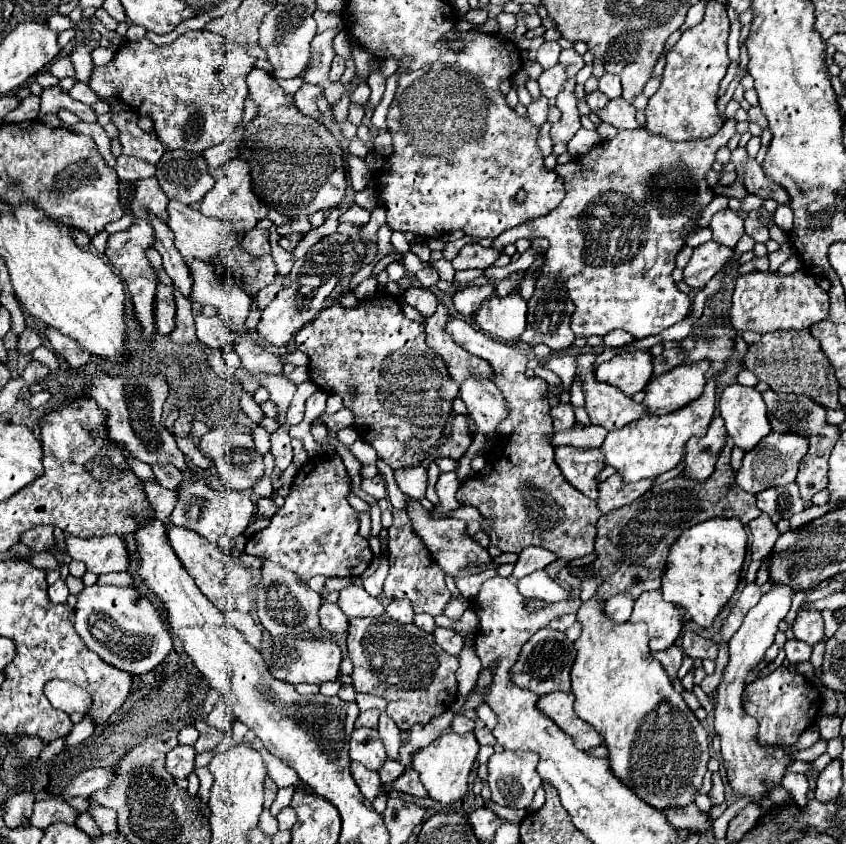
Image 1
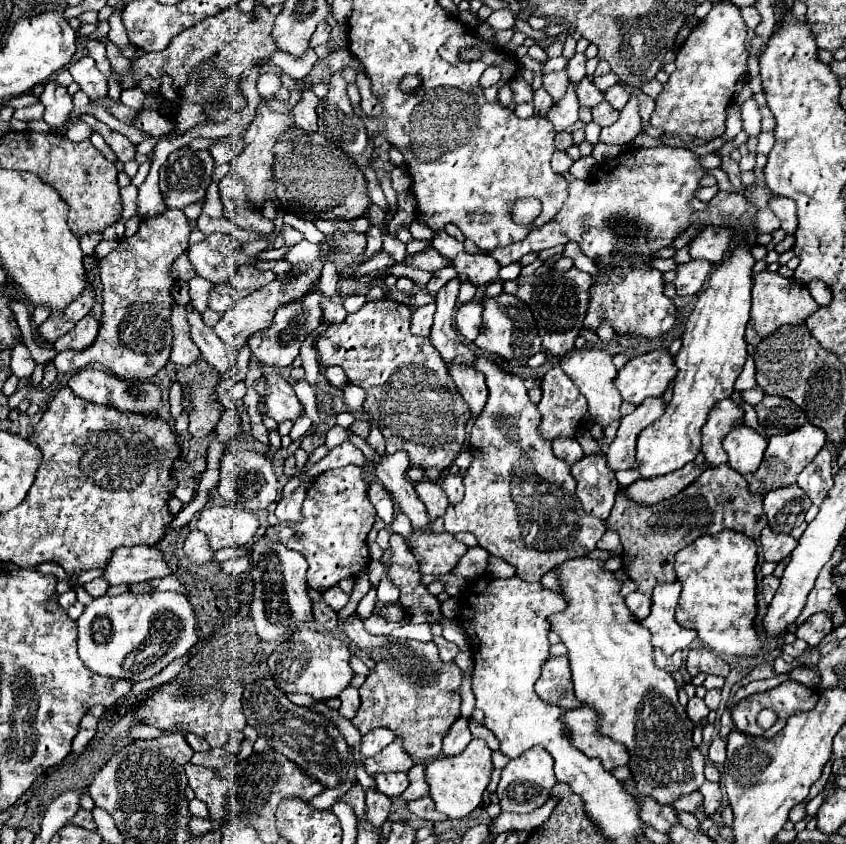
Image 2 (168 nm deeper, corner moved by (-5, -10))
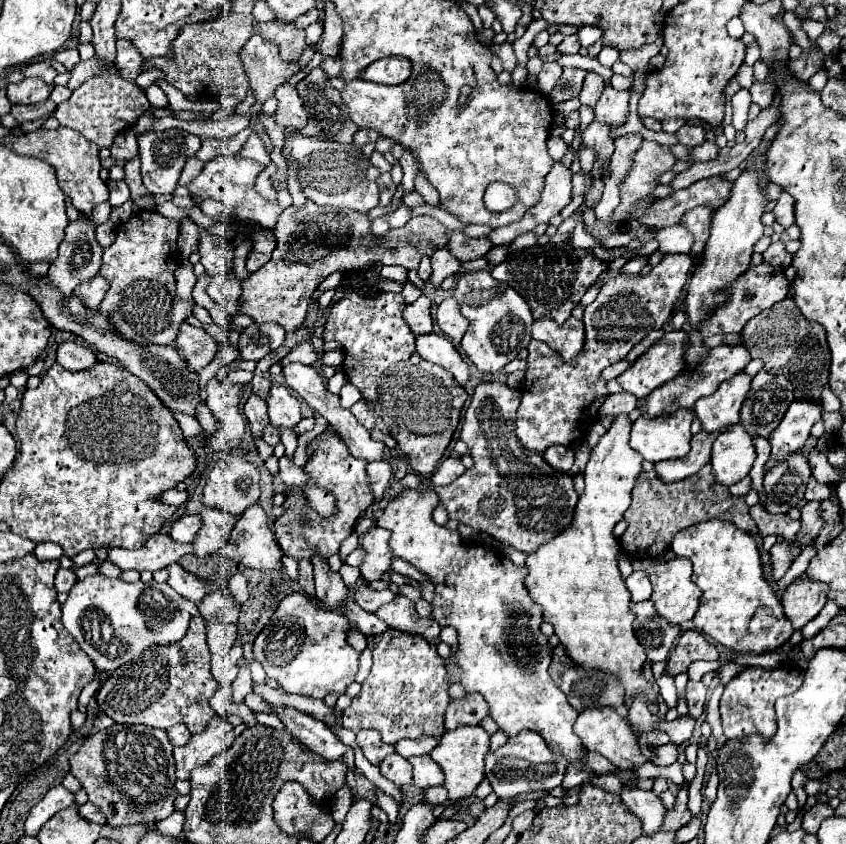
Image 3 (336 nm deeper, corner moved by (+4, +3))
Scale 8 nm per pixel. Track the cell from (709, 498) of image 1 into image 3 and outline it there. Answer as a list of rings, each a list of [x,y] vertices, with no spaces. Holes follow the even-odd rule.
[[[710,466],[702,468],[700,474],[692,478],[684,478],[680,482],[666,484],[658,478],[656,470],[640,472],[638,482],[632,490],[632,504],[626,510],[624,518],[630,522],[628,530],[620,536],[620,550],[630,558],[656,558],[658,554],[666,552],[674,534],[706,520],[726,520],[738,526],[740,530],[754,528],[754,520],[748,514],[748,504],[744,498],[736,498],[728,492],[726,486],[716,484]]]

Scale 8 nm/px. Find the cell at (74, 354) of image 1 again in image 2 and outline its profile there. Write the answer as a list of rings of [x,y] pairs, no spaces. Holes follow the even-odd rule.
[[[89,313],[85,315],[67,335],[59,337],[55,343],[53,343],[53,349],[59,353],[59,351],[67,351],[67,349],[73,349],[73,351],[83,351],[87,349],[97,337],[97,321],[95,317]]]

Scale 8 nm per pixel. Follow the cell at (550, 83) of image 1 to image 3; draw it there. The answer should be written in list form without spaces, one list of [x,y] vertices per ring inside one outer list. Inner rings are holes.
[[[544,62],[540,74],[538,74],[538,90],[544,92],[544,94],[550,94],[550,90],[554,88],[556,80],[560,78],[562,74],[562,68],[556,64],[556,62]]]

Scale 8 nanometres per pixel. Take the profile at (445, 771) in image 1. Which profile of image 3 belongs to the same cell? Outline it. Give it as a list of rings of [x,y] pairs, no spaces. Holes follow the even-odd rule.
[[[458,726],[452,732],[446,732],[440,738],[440,744],[430,752],[430,756],[444,770],[444,788],[448,790],[450,800],[462,800],[474,794],[478,784],[484,778],[484,756],[490,750],[490,734],[482,726]]]

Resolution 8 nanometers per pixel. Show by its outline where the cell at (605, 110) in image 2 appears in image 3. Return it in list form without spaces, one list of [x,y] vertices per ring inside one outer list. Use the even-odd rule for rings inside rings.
[[[588,72],[586,78],[584,78],[584,88],[582,88],[582,92],[580,92],[578,98],[580,98],[580,102],[582,102],[584,106],[596,106],[602,90],[604,90],[604,80],[602,80],[602,76],[598,76],[598,74],[594,74],[594,72]]]

